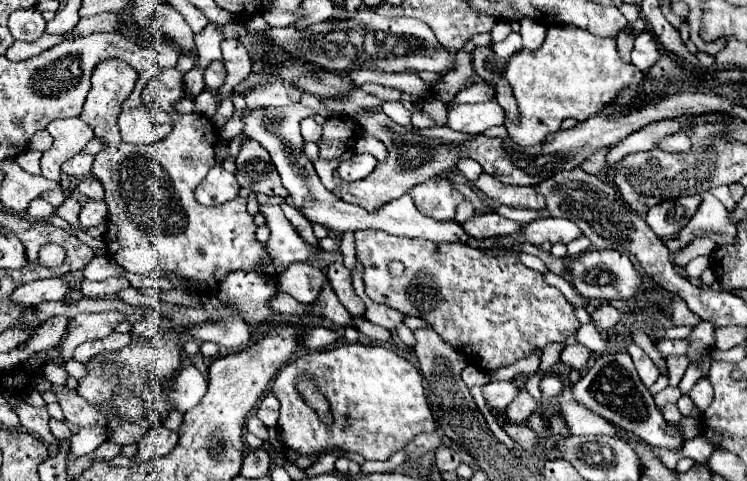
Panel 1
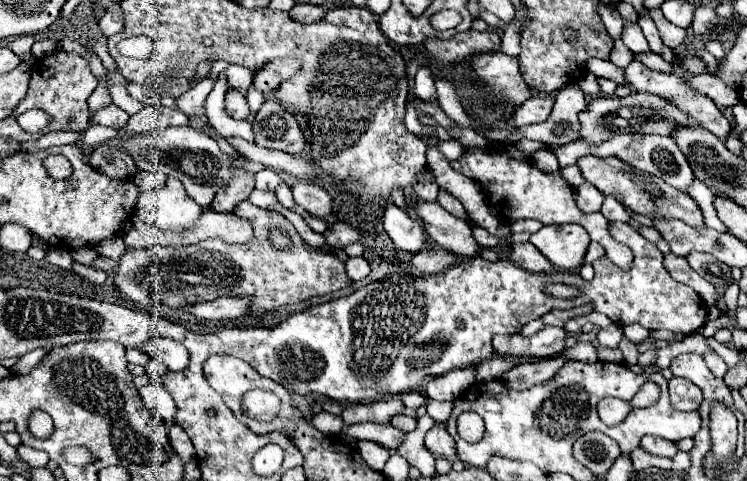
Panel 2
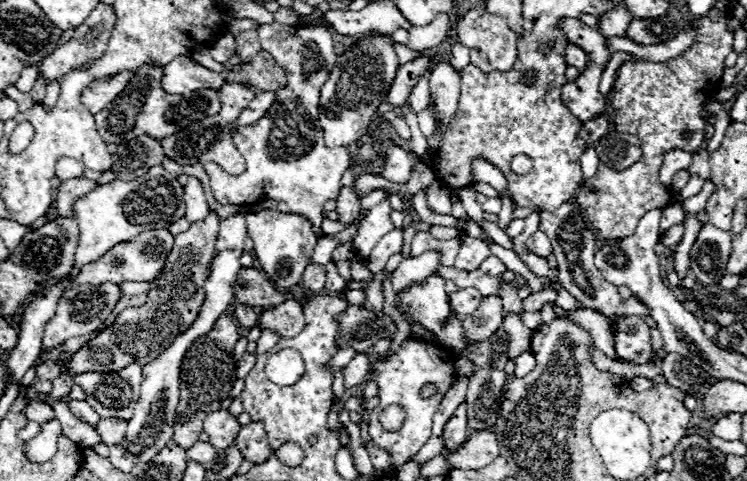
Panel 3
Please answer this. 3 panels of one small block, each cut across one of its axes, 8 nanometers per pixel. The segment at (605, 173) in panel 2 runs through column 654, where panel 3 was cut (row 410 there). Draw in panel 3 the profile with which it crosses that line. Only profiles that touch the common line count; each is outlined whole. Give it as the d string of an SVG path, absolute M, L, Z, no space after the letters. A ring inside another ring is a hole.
M220 316L216 320L214 328L200 336L190 350L184 356L182 362L182 374L180 374L180 404L176 408L176 428L174 428L174 442L188 450L198 442L198 436L202 432L204 418L210 412L220 410L222 400L230 396L232 384L236 380L236 358L234 358L234 346L240 340L240 326L234 318Z

